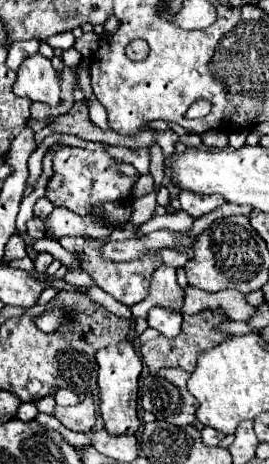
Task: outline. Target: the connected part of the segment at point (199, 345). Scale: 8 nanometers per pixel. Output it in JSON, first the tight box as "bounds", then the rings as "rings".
{"bounds":[141,309,229,375],"rings":[[[205,309],[205,311],[199,311],[195,315],[183,315],[183,325],[181,325],[181,333],[173,339],[167,339],[165,335],[159,335],[157,339],[145,343],[141,347],[141,359],[143,363],[149,367],[151,375],[155,375],[161,367],[181,367],[185,369],[187,373],[193,373],[195,371],[195,365],[197,365],[197,357],[199,353],[203,353],[205,349],[211,349],[211,347],[217,347],[219,343],[223,343],[223,339],[229,337],[229,333],[223,333],[223,331],[217,331],[217,325],[227,321],[229,317],[223,313],[223,311],[213,311],[211,309]]]}

